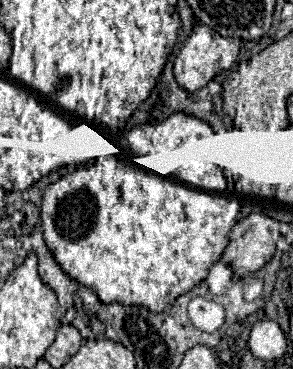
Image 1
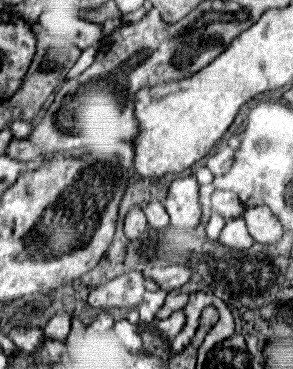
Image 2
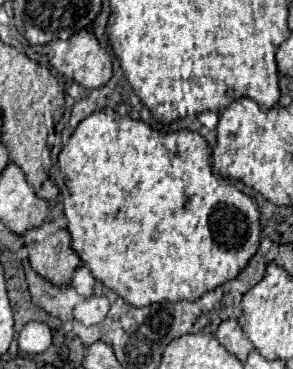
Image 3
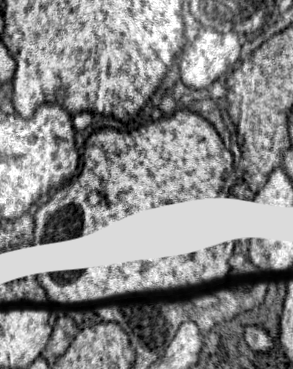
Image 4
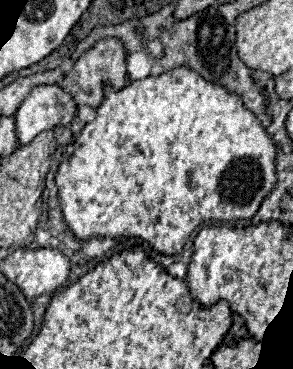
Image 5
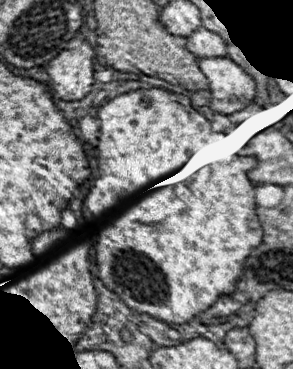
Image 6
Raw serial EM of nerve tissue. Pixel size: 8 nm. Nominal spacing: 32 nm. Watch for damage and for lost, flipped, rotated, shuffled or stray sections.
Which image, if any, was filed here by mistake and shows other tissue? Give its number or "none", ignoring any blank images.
2

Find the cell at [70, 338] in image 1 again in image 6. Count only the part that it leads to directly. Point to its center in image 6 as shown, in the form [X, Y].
[241, 343]

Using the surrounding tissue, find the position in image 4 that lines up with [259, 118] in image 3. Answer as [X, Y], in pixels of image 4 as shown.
[33, 124]

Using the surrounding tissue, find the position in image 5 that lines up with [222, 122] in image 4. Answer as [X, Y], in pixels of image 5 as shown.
[50, 209]

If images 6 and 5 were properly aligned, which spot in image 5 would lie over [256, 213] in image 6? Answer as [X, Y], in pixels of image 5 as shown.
[161, 74]

